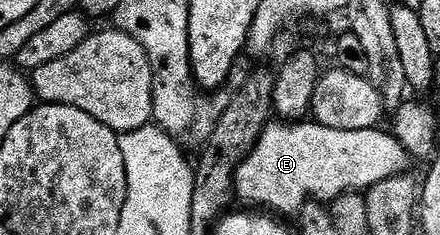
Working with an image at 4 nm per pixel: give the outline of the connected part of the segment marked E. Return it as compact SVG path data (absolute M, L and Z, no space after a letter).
M272 122L268 124L267 129L261 134L261 138L257 142L257 146L253 146L253 150L245 158L245 162L241 164L235 175L235 194L240 201L248 200L251 204L264 204L267 208L272 208L275 212L291 212L298 213L304 204L312 200L315 202L333 202L339 196L345 195L352 190L368 190L383 179L391 179L393 176L406 173L408 171L407 162L409 155L402 143L390 131L382 132L382 127L366 128L365 130L333 130L329 126L318 122Z

